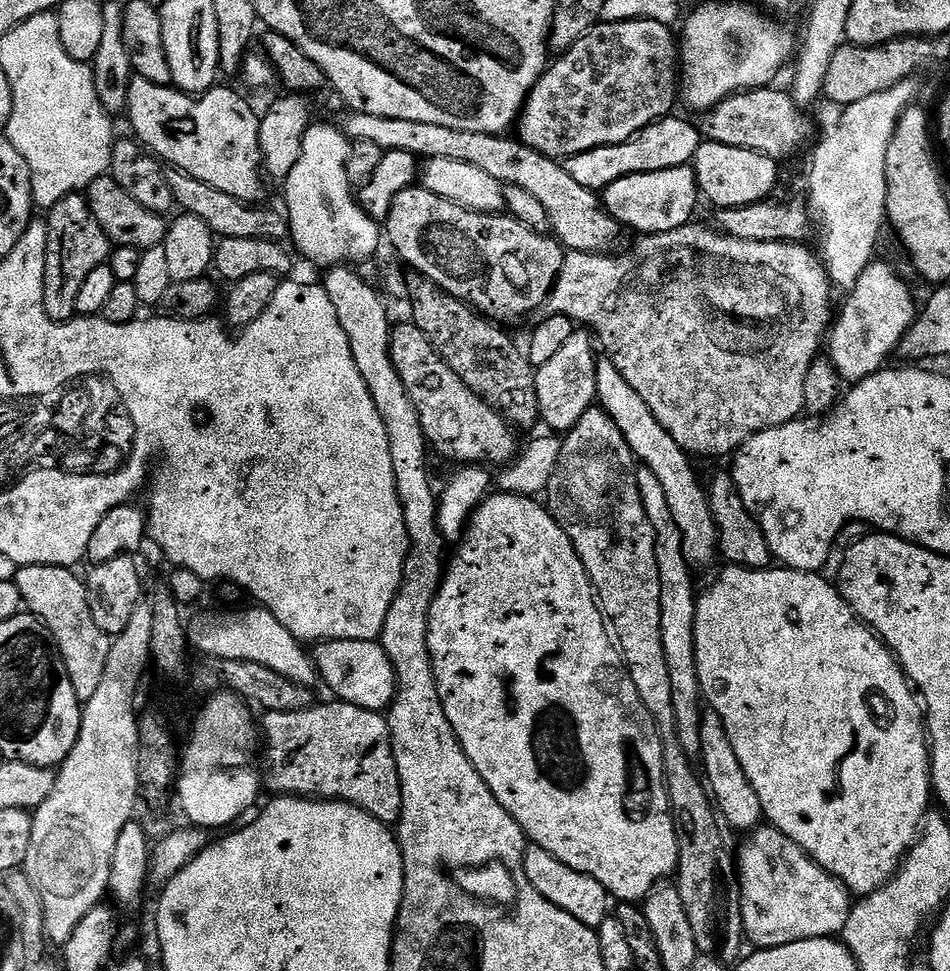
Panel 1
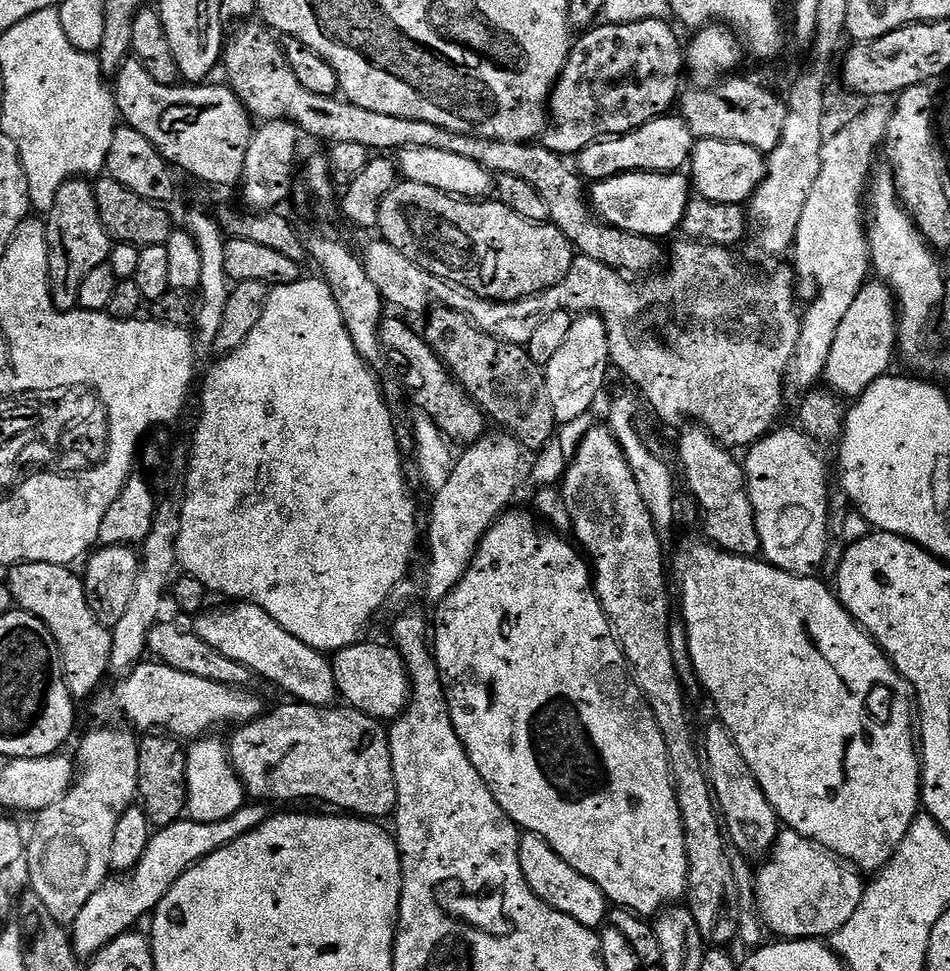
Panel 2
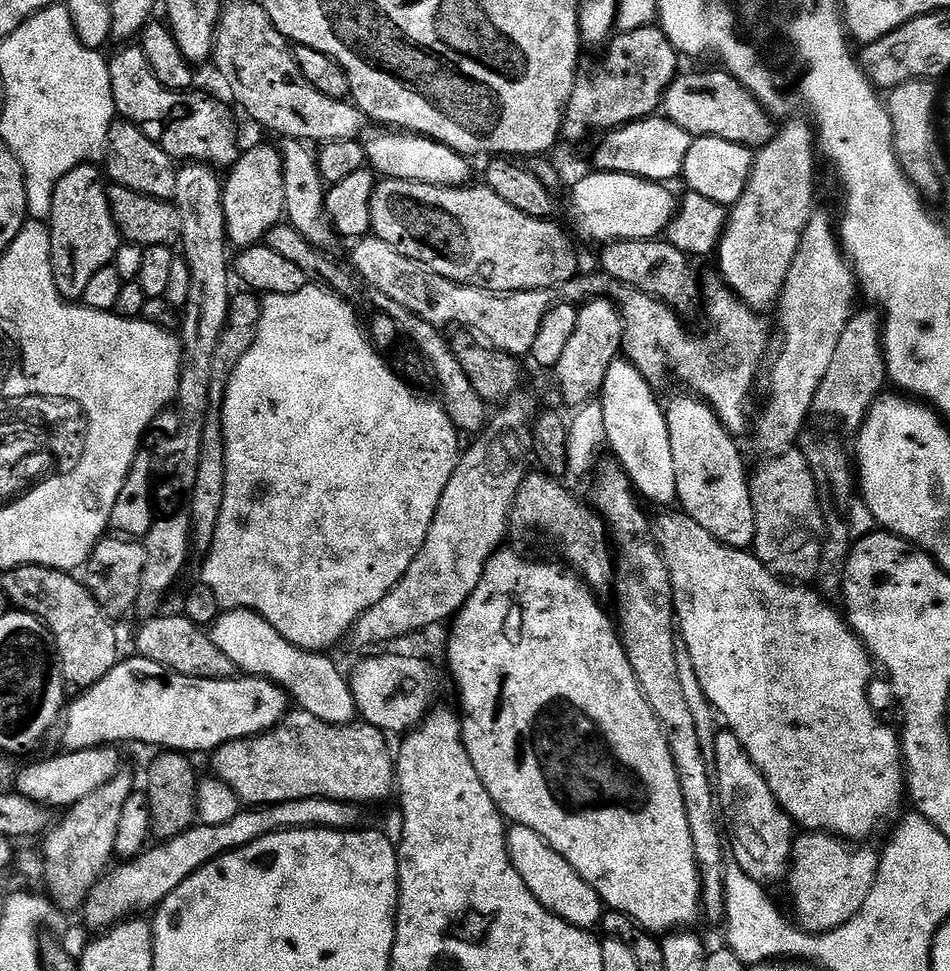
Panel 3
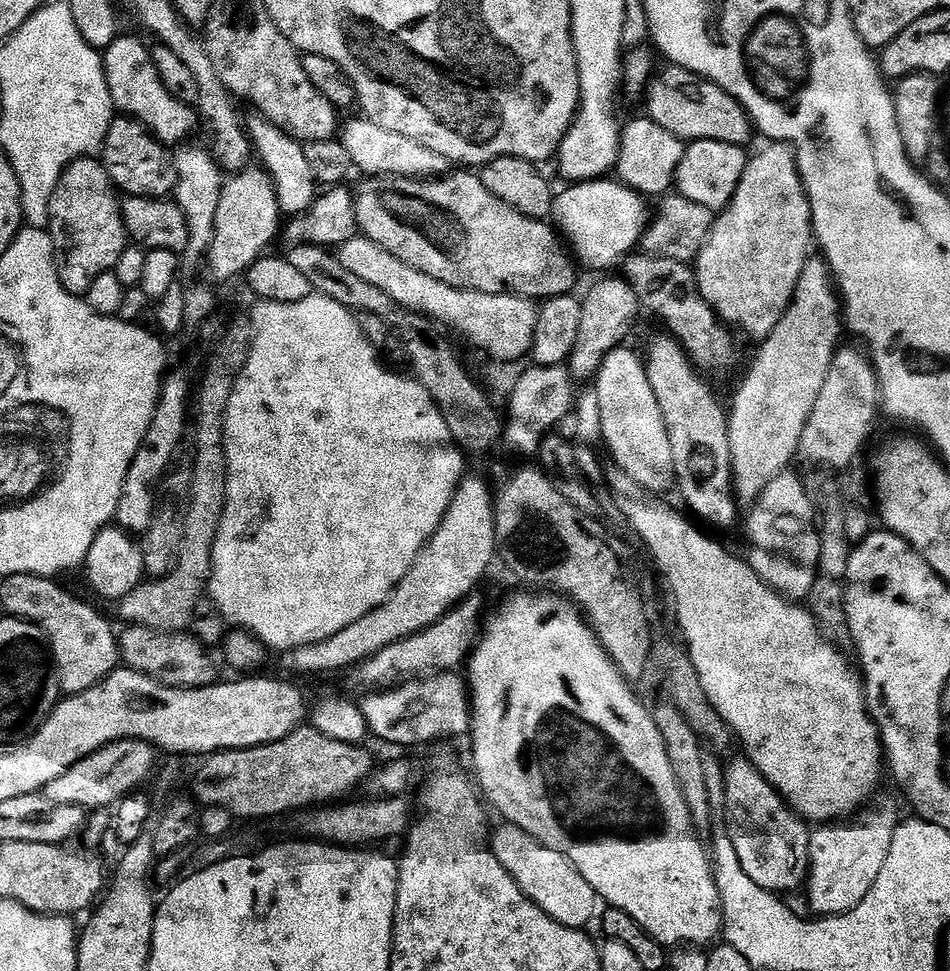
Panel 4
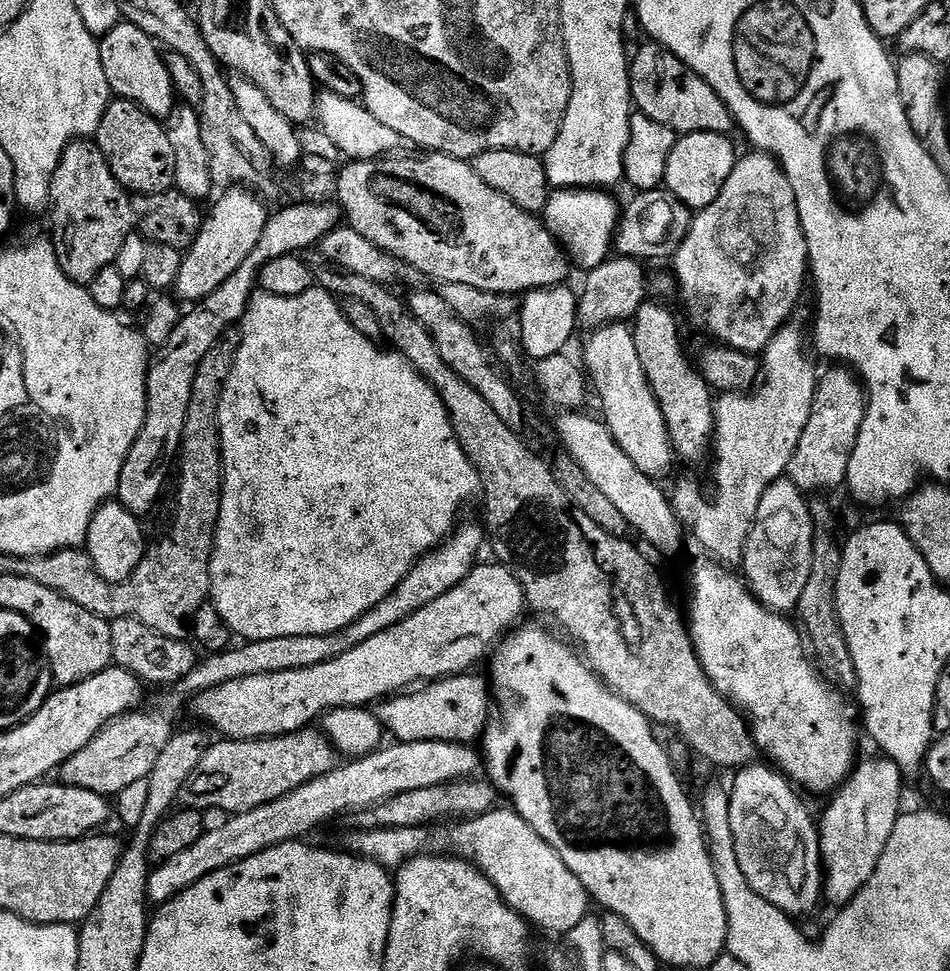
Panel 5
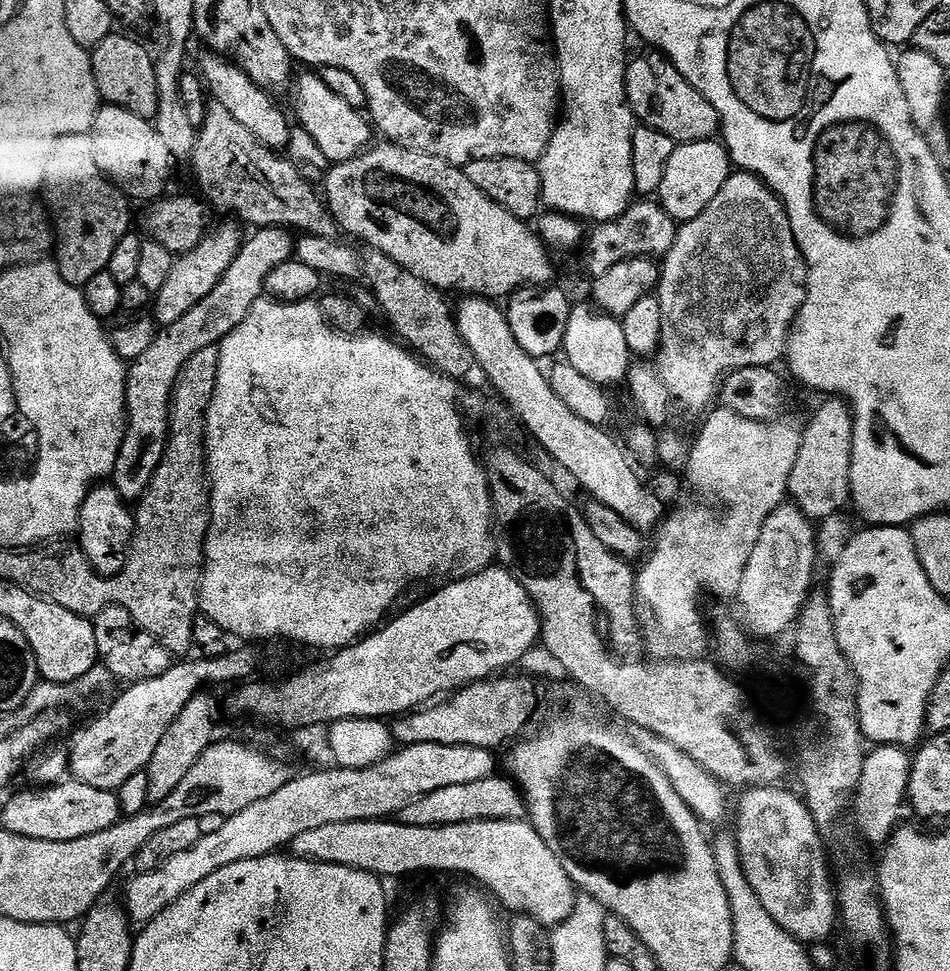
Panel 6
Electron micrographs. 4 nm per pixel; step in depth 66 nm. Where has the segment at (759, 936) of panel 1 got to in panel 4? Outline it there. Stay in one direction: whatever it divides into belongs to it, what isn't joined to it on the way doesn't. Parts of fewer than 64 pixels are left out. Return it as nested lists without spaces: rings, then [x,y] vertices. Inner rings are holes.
[[[884,804],[880,812],[866,813],[864,824],[848,823],[852,822],[821,823],[811,829],[808,838],[806,893],[809,906],[820,918],[846,914],[854,910],[866,894],[870,894],[870,886],[874,886],[890,854],[890,842],[894,842],[898,817],[890,805]]]

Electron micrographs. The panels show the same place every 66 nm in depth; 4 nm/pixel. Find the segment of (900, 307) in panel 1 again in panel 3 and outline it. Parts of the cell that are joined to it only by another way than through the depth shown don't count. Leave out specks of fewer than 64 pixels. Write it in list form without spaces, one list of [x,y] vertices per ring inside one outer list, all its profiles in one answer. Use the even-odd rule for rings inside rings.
[[[853,315],[846,330],[842,330],[842,338],[838,338],[838,350],[834,350],[830,370],[826,370],[822,386],[818,386],[818,394],[812,403],[812,412],[815,415],[829,416],[844,428],[859,429],[873,402],[885,391],[884,384],[886,385],[886,373],[881,329],[877,321],[875,324],[870,317]]]

